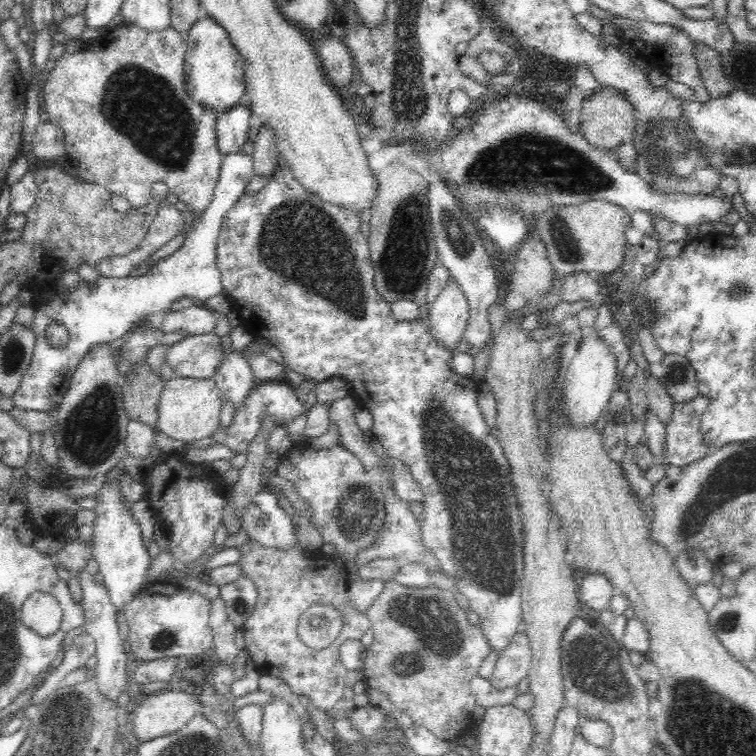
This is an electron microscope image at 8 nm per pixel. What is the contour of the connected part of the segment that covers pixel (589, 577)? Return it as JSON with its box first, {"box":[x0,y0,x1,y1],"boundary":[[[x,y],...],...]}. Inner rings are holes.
{"box":[580,574,616,612],"boundary":[[[584,574],[584,582],[580,586],[580,604],[604,612],[610,608],[610,600],[616,596],[616,588],[604,574]]]}

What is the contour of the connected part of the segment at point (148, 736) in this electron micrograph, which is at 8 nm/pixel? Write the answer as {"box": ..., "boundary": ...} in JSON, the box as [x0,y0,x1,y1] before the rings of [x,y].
{"box":[130,688,204,744],"boundary":[[[168,688],[162,690],[162,692],[156,692],[152,696],[140,698],[140,700],[142,702],[136,702],[130,710],[130,716],[132,716],[130,732],[134,732],[134,736],[138,740],[136,744],[150,742],[154,738],[164,738],[164,736],[170,736],[170,734],[182,730],[204,708],[194,694],[188,694],[188,692],[182,692],[182,690],[168,690]]]}

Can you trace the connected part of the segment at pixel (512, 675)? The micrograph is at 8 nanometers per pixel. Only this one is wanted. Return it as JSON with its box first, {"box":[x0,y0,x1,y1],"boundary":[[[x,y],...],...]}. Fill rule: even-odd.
{"box":[490,632,532,690],"boundary":[[[518,632],[510,646],[498,654],[494,672],[490,674],[490,682],[496,690],[506,690],[506,688],[516,688],[530,672],[532,664],[532,648],[530,648],[530,638],[526,632]]]}

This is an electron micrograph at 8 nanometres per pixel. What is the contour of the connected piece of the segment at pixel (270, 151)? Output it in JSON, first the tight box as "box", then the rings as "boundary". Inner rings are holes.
{"box":[254,126,278,178],"boundary":[[[264,126],[260,128],[258,138],[254,140],[254,174],[272,178],[276,174],[276,158],[278,158],[278,146],[274,132]]]}

